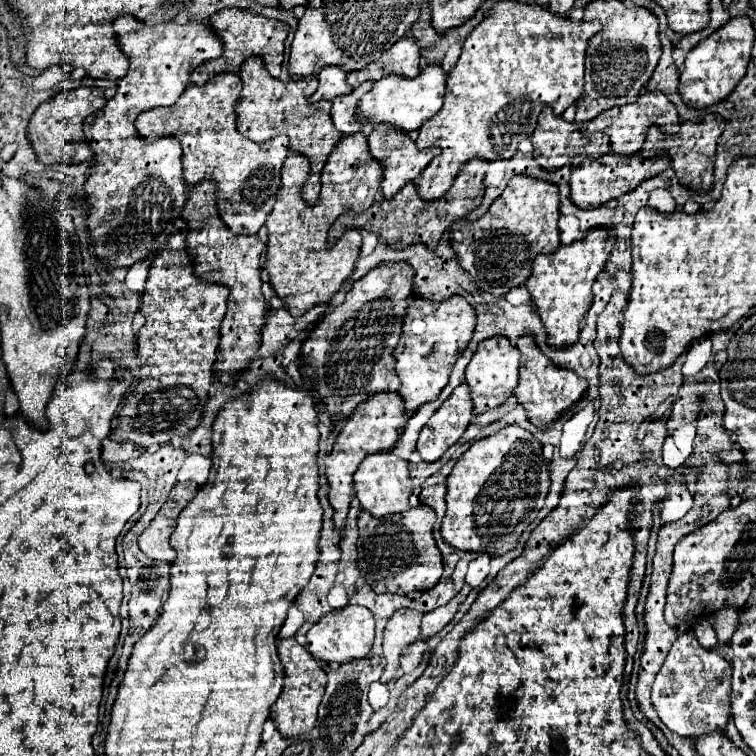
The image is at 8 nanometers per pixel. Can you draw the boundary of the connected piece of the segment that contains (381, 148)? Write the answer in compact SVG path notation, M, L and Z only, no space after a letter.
M378 124L368 136L368 146L370 146L370 154L384 164L384 180L382 180L384 198L392 198L392 194L396 194L406 182L416 180L420 172L428 166L428 162L436 154L440 154L440 148L424 148L424 150L416 148L416 142L412 140L410 132L398 130L390 124Z

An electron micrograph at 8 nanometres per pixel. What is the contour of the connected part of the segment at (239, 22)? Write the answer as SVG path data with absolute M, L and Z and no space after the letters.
M230 8L230 12L226 12L218 24L218 32L220 32L220 38L224 40L224 52L220 58L216 58L212 62L212 68L214 70L206 70L206 62L200 64L190 80L194 84L204 84L208 78L212 78L214 74L220 74L220 72L238 72L240 64L252 56L252 54L258 54L262 56L268 64L272 64L272 70L268 70L272 76L280 76L280 64L282 64L282 56L284 56L284 40L288 36L288 24L280 22L280 20L274 20L274 18L266 18L258 12L250 12L250 10L242 10L242 8Z

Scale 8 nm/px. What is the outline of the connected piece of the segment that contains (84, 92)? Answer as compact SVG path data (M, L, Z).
M80 86L80 88L74 88L70 92L60 92L56 96L52 96L48 102L40 104L38 110L32 114L30 124L28 124L28 138L30 138L32 146L34 146L36 156L44 164L56 164L56 162L60 162L62 160L62 156L60 156L62 148L68 142L76 142L76 140L84 138L84 132L82 132L84 118L90 116L92 112L100 110L106 102L108 100L106 100L102 88Z

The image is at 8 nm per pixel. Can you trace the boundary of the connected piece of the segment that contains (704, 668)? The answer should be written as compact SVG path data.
M682 632L672 644L666 662L652 686L652 704L660 720L678 736L696 738L708 732L724 732L730 720L732 664L716 650L702 648L692 632Z

